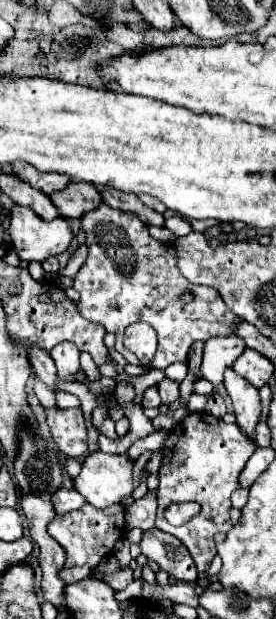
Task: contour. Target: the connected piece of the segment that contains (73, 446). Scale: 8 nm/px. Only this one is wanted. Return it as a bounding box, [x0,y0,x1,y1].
[45,407,88,458]

